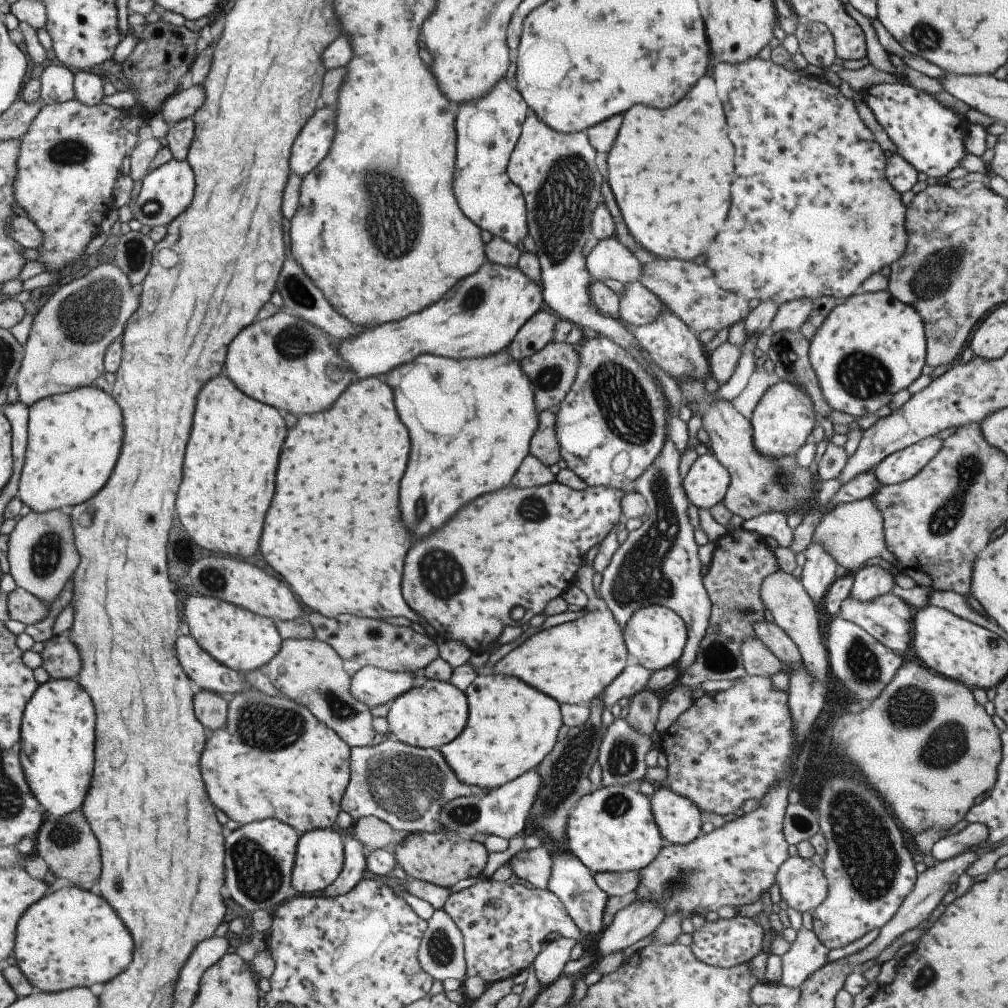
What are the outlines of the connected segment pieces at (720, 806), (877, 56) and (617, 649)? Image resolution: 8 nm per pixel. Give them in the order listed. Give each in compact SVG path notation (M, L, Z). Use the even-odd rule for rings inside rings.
M745 675L743 678L737 678L733 684L727 688L727 690L721 690L721 692L705 693L701 698L692 700L692 703L683 711L675 720L668 726L661 742L662 752L665 754L667 761L666 770L667 776L663 782L669 790L676 792L677 794L685 796L690 799L695 806L703 812L713 812L713 814L731 814L735 812L737 808L741 808L741 804L747 799L759 799L769 786L773 786L775 782L783 780L789 776L789 768L791 768L791 762L795 760L795 738L793 738L793 724L791 724L791 716L789 716L789 708L787 708L787 694L783 690L775 690L771 679L764 676L749 676Z
M849 2L843 4L843 8L845 8L845 12L855 20L863 32L866 45L866 57L867 60L869 60L868 64L873 64L873 68L879 68L879 70L883 70L883 72L892 75L893 72L895 72L895 68L893 68L893 64L889 61L889 55L883 50L883 47L877 40L875 30L873 30L870 24L870 19L863 16L860 12L857 12Z
M582 563L575 572L572 584L587 598L587 604L582 608L585 613L575 620L535 632L495 662L491 668L492 674L519 678L554 698L559 705L588 704L599 696L603 688L626 667L627 652L619 622L593 590L594 572L592 567Z

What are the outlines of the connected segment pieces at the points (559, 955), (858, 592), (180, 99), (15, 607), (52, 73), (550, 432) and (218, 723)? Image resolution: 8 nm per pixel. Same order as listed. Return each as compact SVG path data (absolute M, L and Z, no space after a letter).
M560 937L558 940L547 941L537 952L532 965L541 989L562 974L563 966L569 960L571 948L575 944L575 938Z
M863 564L853 573L850 594L851 598L855 598L859 602L867 602L871 598L883 596L895 586L895 580L891 573L879 565Z
M193 84L185 90L176 91L160 106L161 121L170 124L192 118L197 108L203 104L204 98L202 84Z
M15 587L7 593L7 612L11 620L32 625L47 616L48 605L29 594L23 588Z
M47 65L39 74L39 99L43 104L73 99L73 74L65 65Z
M548 410L538 413L537 430L531 435L528 444L528 454L535 456L539 462L547 467L560 459L554 424L555 414Z
M200 690L193 695L193 710L195 718L203 724L203 728L209 728L207 732L219 730L227 722L226 706L228 699L208 690Z

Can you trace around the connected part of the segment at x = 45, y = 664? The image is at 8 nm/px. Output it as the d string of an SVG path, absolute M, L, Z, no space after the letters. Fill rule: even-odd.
M65 633L53 635L40 652L41 667L47 672L49 678L55 680L74 679L79 672L81 660L77 648L67 640Z

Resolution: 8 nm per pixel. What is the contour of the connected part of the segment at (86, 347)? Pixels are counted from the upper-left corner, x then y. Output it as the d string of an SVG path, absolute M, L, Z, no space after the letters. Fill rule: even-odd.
M113 260L100 263L81 278L73 278L59 286L38 308L33 316L27 340L22 344L23 358L14 378L19 402L29 407L41 398L93 385L95 378L103 372L101 360L107 346L121 334L125 320L133 314L135 308L137 296L131 294L131 284L127 276L113 264Z

